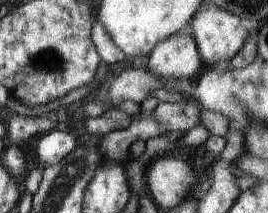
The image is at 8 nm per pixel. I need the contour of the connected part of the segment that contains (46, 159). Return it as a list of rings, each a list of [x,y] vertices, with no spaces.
[[[49,130],[37,143],[35,153],[39,167],[47,165],[57,165],[63,157],[67,156],[75,149],[79,143],[73,135],[60,130]]]

